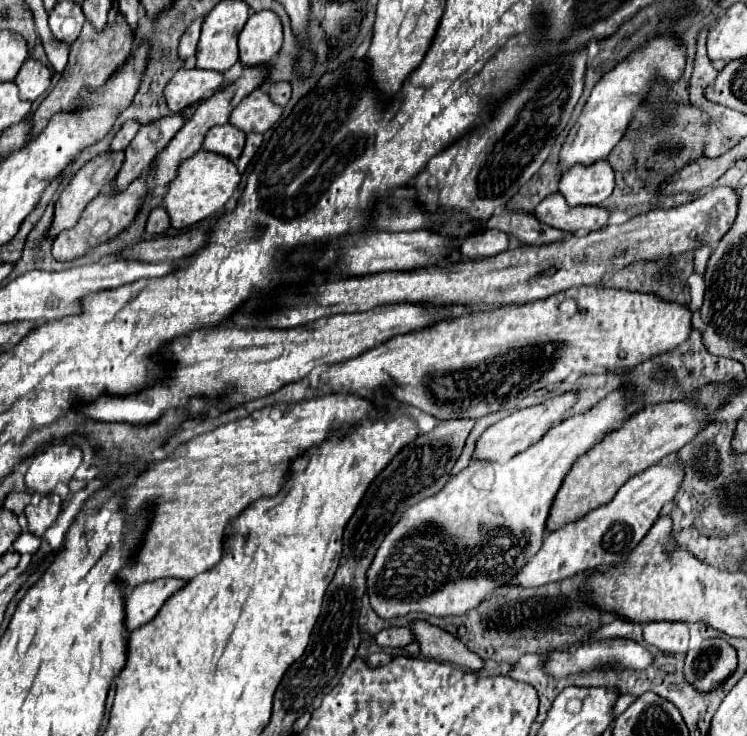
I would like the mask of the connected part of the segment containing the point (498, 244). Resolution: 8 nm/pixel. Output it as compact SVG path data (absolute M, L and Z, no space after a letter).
M482 229L472 233L470 237L464 237L462 249L464 253L468 253L468 257L476 257L476 255L492 257L508 249L508 235L496 235L496 229Z

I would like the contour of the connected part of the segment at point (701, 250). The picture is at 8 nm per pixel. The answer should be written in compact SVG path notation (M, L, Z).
M704 245L695 250L694 270L698 275L704 275L711 253L712 249L709 245Z

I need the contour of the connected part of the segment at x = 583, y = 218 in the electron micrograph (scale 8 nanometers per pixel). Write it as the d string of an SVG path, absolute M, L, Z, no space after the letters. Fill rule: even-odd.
M552 193L546 199L540 201L534 213L542 223L578 233L578 231L596 231L606 225L608 219L608 209L600 205L580 205L580 207L570 207L560 193Z

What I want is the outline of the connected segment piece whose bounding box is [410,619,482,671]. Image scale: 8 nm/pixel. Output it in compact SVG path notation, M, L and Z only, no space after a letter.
M422 619L412 621L410 629L424 657L468 667L472 671L478 671L482 667L482 659L476 657L476 653L472 653L460 639L452 637L448 631L436 625L430 625L428 621L422 621Z

